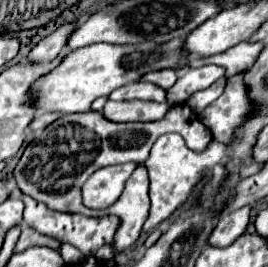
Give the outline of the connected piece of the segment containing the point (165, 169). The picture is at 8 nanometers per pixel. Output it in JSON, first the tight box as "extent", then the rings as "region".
{"extent":[141,133,227,233],"region":[[[167,133],[163,137],[157,139],[157,143],[151,149],[151,155],[147,159],[147,169],[149,169],[150,181],[150,210],[147,221],[143,223],[141,233],[149,233],[153,231],[161,221],[165,221],[181,203],[185,203],[185,199],[191,193],[191,187],[199,181],[199,177],[203,175],[205,169],[213,169],[215,165],[223,163],[227,155],[227,147],[223,143],[211,141],[209,149],[205,149],[205,153],[193,153],[191,149],[187,149],[183,137],[179,137],[177,133]]]}

